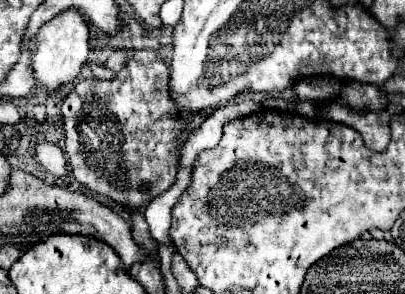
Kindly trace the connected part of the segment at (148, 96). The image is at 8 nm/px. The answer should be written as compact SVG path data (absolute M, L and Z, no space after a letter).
M123 50L129 56L127 66L117 74L117 80L83 80L77 88L63 100L63 116L65 116L65 134L67 134L67 154L69 166L75 180L87 186L93 194L105 196L133 216L133 232L135 240L143 240L147 248L157 250L157 242L151 238L149 228L145 224L145 206L161 192L165 192L175 182L177 174L177 150L181 140L185 138L185 122L171 120L167 108L171 108L171 100L167 96L167 80L169 66L157 52L151 50Z

